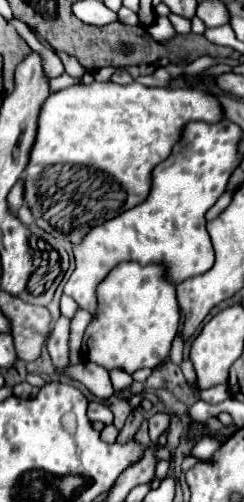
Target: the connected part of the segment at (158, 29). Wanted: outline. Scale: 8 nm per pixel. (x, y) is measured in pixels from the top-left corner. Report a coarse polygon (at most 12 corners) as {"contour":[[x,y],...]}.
{"contour":[[159,16],[151,34],[157,42],[165,42],[175,36],[167,16]]}

